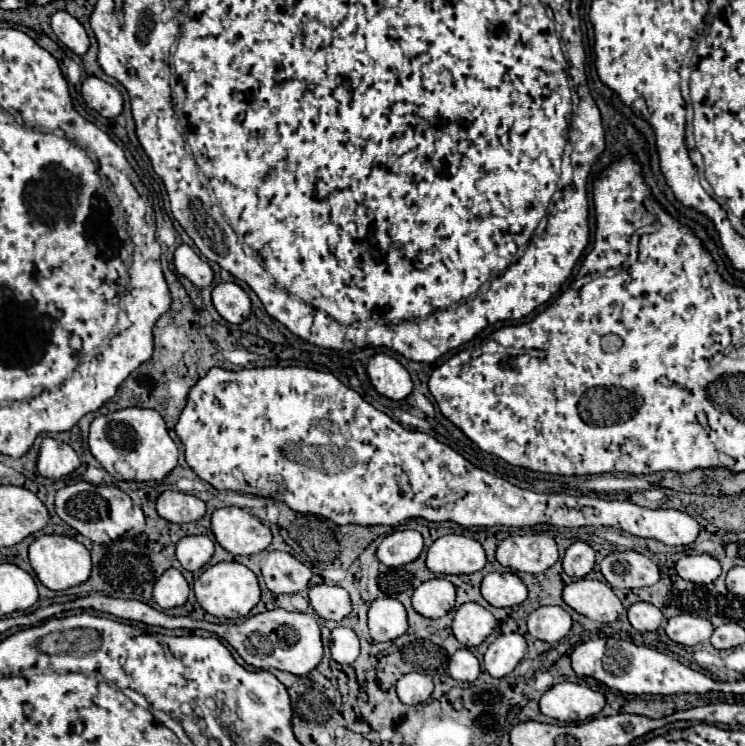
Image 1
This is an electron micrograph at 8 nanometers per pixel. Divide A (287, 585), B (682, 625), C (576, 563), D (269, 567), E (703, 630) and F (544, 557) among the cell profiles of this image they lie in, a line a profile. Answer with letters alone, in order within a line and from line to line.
A D
B E
C
F

